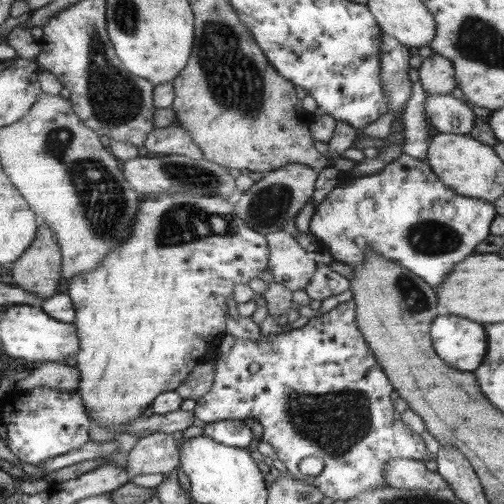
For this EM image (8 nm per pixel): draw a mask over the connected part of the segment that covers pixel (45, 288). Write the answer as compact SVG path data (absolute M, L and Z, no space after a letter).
M40 224L35 242L23 252L11 270L14 284L36 293L43 300L58 293L63 273L63 255L55 232Z

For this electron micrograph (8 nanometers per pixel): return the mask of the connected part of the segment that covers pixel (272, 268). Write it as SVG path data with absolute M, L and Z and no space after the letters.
M284 229L265 236L270 246L270 263L267 271L272 273L275 282L288 290L303 290L317 269L315 253L304 250L296 238Z

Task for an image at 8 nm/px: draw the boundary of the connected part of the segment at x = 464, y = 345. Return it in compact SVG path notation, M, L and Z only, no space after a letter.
M442 314L431 326L435 352L452 368L474 372L487 358L487 333L483 324L468 317Z

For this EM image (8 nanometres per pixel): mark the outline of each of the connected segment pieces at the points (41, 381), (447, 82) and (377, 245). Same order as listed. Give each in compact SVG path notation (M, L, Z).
M43 363L28 377L19 380L17 386L27 390L44 386L59 389L60 392L78 392L80 384L81 372L78 367L66 363Z
M432 53L424 58L418 72L426 95L452 95L452 91L458 87L455 67L446 56Z
M402 154L401 156L398 156L398 158L386 164L379 173L362 175L360 177L342 177L337 184L333 185L333 190L326 195L324 201L322 201L315 210L316 212L314 212L309 223L309 232L314 234L314 236L317 236L320 248L330 252L334 261L336 260L338 262L348 264L350 267L354 268L363 263L363 258L367 252L376 251L385 257L390 257L392 260L398 261L406 268L409 268L413 273L421 276L429 285L431 285L432 288L435 289L445 282L445 278L447 278L447 275L451 272L454 264L463 262L464 259L467 259L468 256L475 253L476 246L478 246L480 242L487 240L491 233L491 225L495 222L495 218L497 216L494 203L457 193L455 189L452 189L449 185L445 185L443 181L440 180L440 176L434 172L427 160L423 161L416 157L407 156L406 154Z

